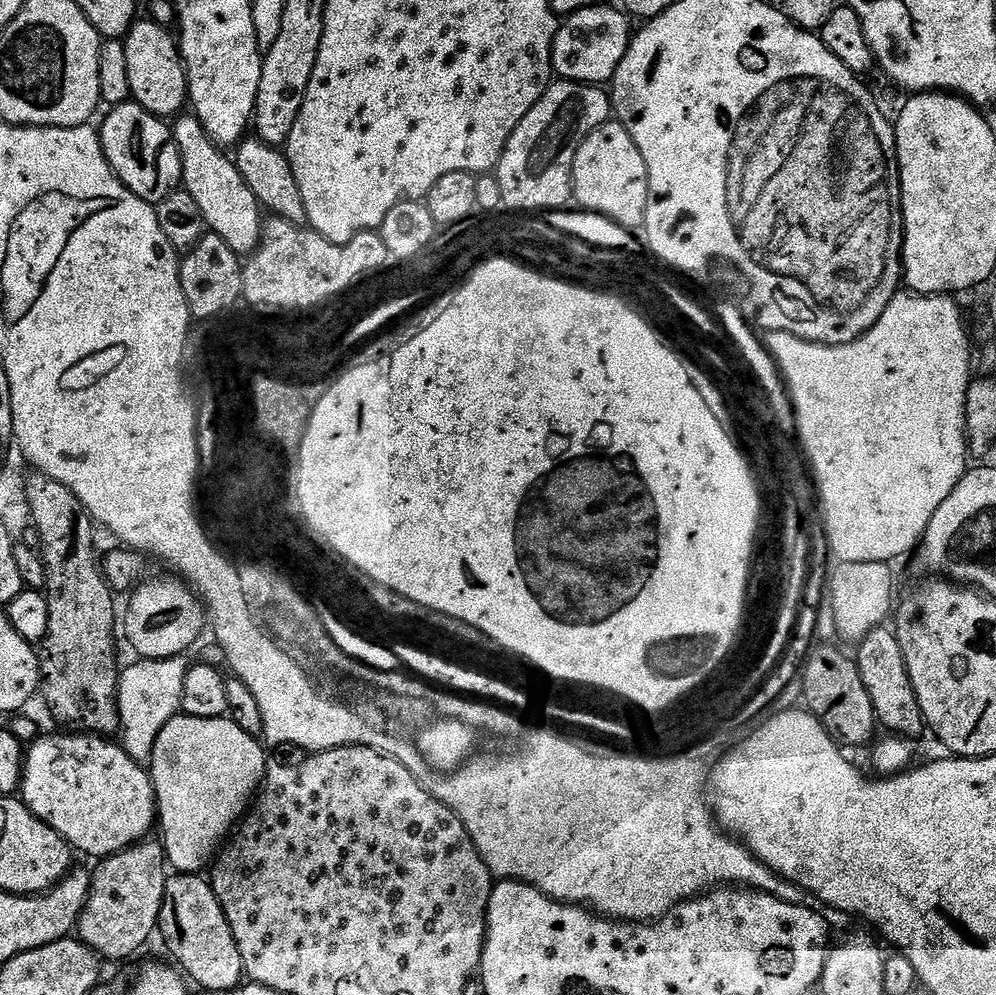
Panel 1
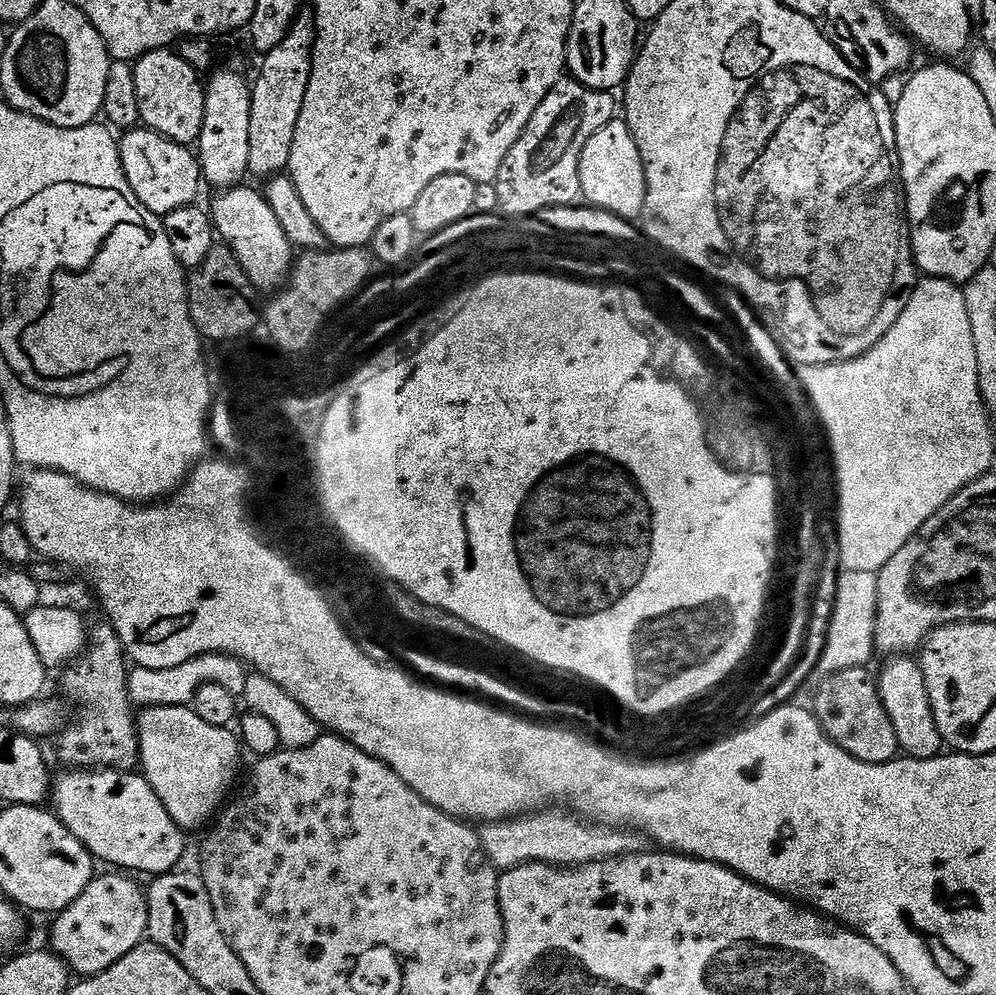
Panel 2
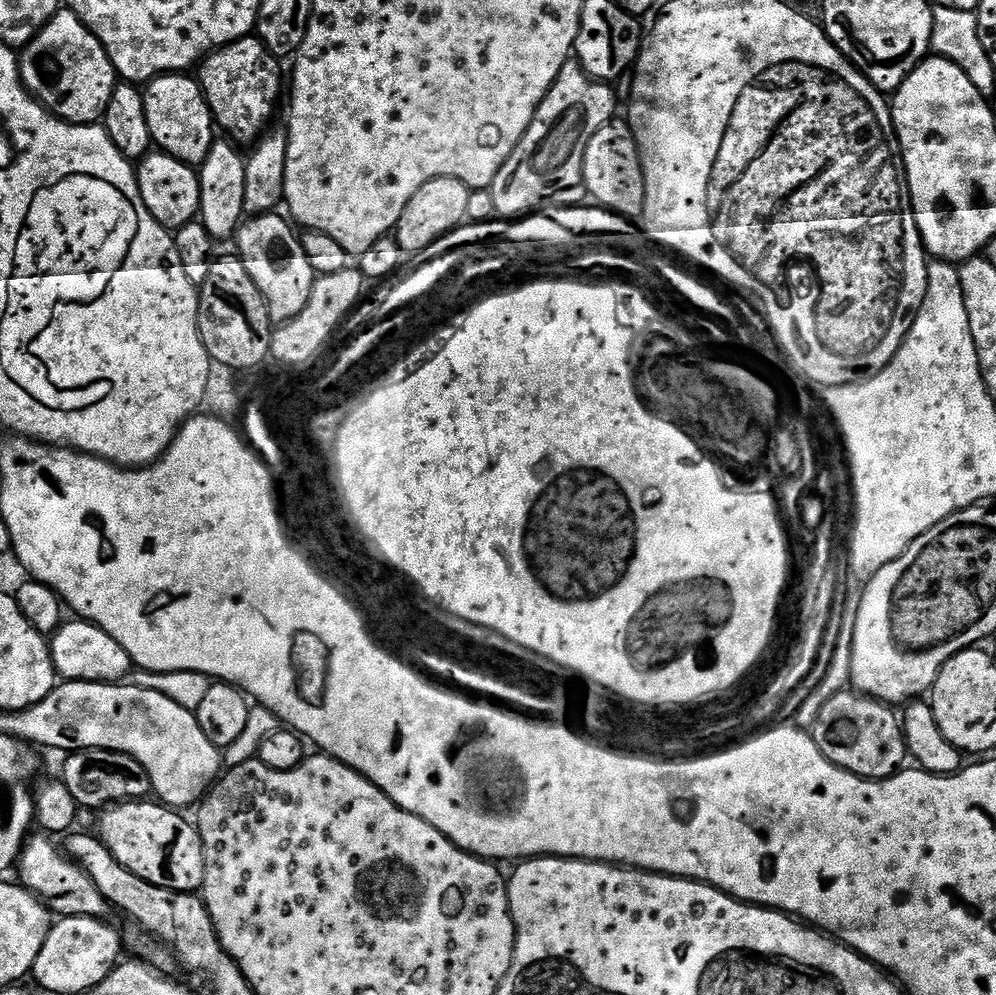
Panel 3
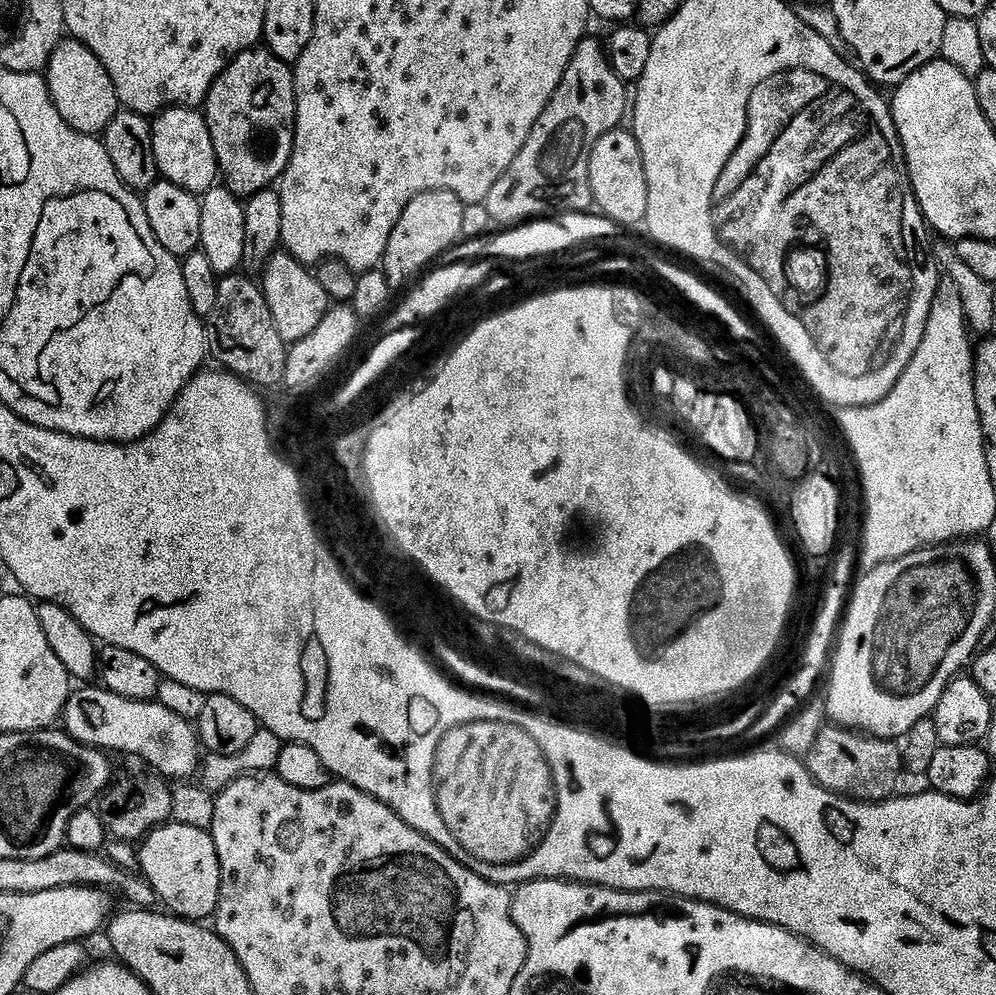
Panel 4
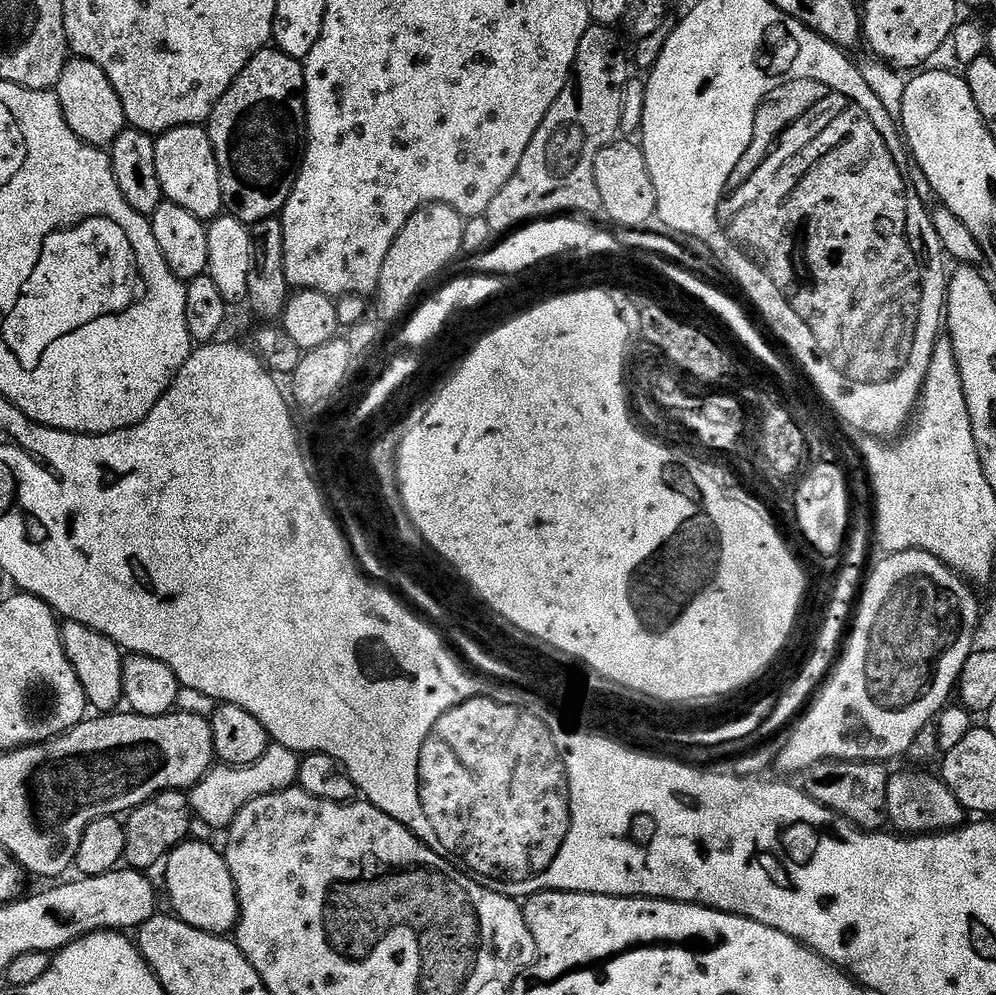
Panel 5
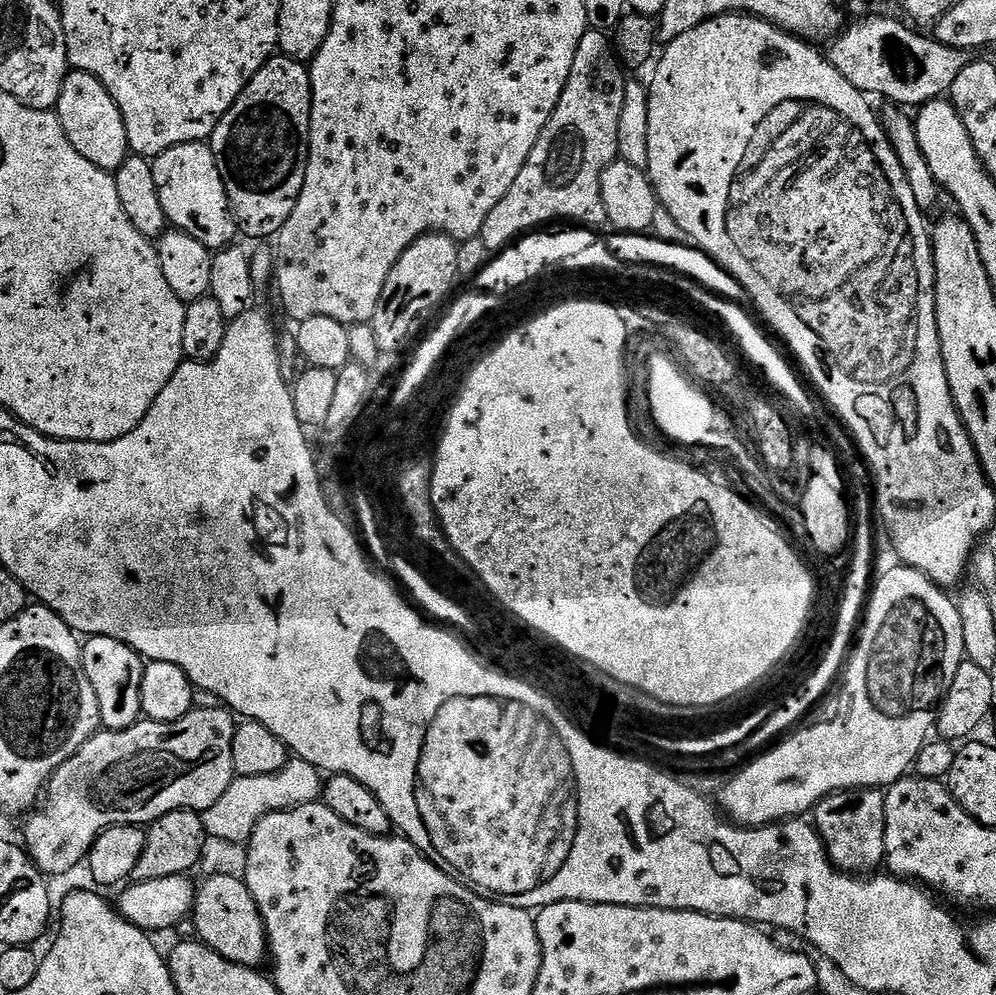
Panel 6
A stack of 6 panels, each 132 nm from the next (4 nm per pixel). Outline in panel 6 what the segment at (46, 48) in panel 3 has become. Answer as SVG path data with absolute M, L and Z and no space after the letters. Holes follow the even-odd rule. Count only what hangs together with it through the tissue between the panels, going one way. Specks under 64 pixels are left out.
M69 71L54 111L62 122L62 130L66 130L66 138L70 138L70 146L74 146L82 158L94 162L94 166L115 173L130 155L122 110L118 110L114 98L110 98L110 90L106 90L106 86L98 82L94 74Z

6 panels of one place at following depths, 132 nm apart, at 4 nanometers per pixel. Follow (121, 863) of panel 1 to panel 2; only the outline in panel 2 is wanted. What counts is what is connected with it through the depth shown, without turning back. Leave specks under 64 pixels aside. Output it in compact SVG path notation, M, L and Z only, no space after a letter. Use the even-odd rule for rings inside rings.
M112 874L116 876L97 875L82 892L82 898L78 898L64 912L55 917L52 924L51 951L55 952L77 977L87 978L97 976L114 962L126 958L130 950L134 950L140 944L145 943L148 936L148 897L143 887L135 884L133 877L128 874Z

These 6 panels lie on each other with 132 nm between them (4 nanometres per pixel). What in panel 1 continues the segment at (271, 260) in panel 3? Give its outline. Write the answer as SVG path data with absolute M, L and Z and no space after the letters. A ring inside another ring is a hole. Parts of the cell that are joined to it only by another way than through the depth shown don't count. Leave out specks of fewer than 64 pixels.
M194 114L175 117L171 130L182 162L183 191L198 202L198 210L202 210L202 218L211 235L222 238L222 242L226 242L226 246L238 254L255 252L260 245L262 209L250 186L246 186L242 174L238 174L235 159L211 140Z

